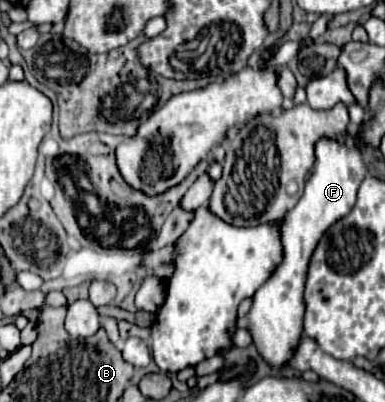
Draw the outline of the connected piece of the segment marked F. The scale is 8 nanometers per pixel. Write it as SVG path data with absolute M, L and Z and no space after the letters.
M323 138L315 146L315 170L305 184L305 192L295 208L291 208L281 222L281 246L283 258L279 266L271 272L271 276L257 288L253 294L253 304L249 314L239 320L239 326L249 330L253 342L261 354L261 358L271 368L287 366L299 346L303 336L303 314L305 314L305 270L309 266L309 258L317 248L317 242L325 234L325 230L341 220L353 208L357 200L357 188L365 178L363 164L363 148L355 138L349 144L339 144L335 140Z

